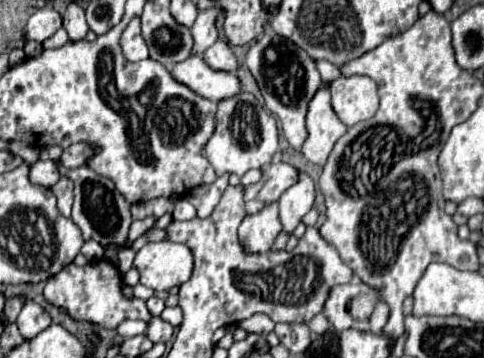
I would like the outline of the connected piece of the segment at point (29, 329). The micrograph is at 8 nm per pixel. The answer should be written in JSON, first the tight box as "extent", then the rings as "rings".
{"extent":[17,300,51,340],"rings":[[[27,300],[17,318],[17,326],[21,330],[21,336],[29,340],[29,338],[35,338],[47,326],[51,326],[51,316],[45,312],[43,306],[39,306],[33,300]]]}

